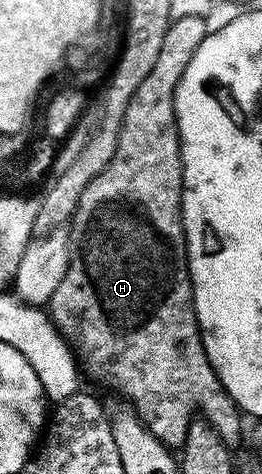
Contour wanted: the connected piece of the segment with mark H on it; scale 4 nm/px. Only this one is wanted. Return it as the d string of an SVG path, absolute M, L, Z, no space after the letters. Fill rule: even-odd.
M190 17L173 20L164 35L164 43L160 46L160 55L152 66L152 71L144 78L144 83L136 87L136 95L128 103L128 111L122 120L122 130L118 136L116 155L112 155L112 163L84 187L84 195L80 195L80 201L72 218L72 224L68 229L68 240L70 243L70 266L60 279L60 287L56 287L56 295L52 295L48 306L48 316L54 322L55 329L62 334L63 338L72 346L81 368L86 369L102 385L122 393L121 400L129 404L131 409L138 413L138 418L145 423L167 447L181 447L188 435L188 427L191 421L195 420L196 414L201 415L205 420L214 426L214 430L224 439L226 444L234 447L242 437L243 414L232 398L226 394L226 389L220 383L216 371L210 366L210 360L202 346L202 335L198 331L198 316L194 313L194 291L190 283L190 264L186 261L186 233L182 230L182 144L178 138L178 120L174 110L174 96L176 87L192 63L192 55L196 55L196 47L206 38L208 32L207 18Z

